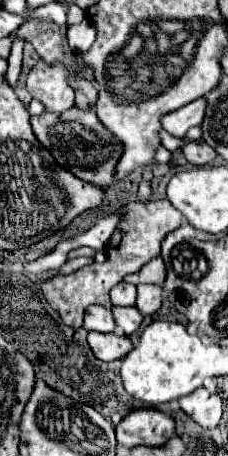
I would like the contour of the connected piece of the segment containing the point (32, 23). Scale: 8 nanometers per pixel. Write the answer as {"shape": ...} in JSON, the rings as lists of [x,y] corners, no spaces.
{"shape":[[[32,18],[18,28],[16,36],[30,42],[36,54],[46,60],[47,64],[64,62],[69,70],[76,72],[73,53],[68,46],[67,29],[68,25],[58,27],[58,24],[52,22],[42,24],[42,20]]]}

